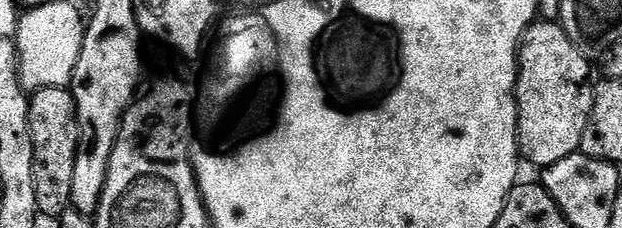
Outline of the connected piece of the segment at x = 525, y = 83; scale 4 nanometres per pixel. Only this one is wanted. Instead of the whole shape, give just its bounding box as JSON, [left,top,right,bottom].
[515,19,595,167]

